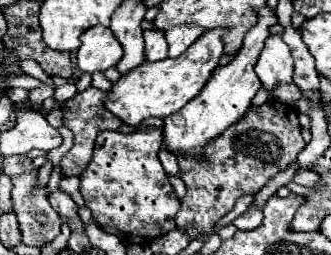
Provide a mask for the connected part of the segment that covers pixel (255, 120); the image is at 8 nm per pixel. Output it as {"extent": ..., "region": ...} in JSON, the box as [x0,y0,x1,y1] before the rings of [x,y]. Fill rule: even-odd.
{"extent":[175,99,305,239],"region":[[[269,99],[263,105],[251,107],[243,119],[231,129],[225,129],[221,137],[207,145],[207,161],[191,161],[191,157],[177,157],[179,177],[187,187],[187,195],[181,199],[181,209],[175,215],[177,227],[189,237],[199,239],[213,233],[215,223],[227,215],[235,201],[245,193],[257,193],[271,177],[283,171],[305,147],[299,133],[297,111],[289,105]]]}

